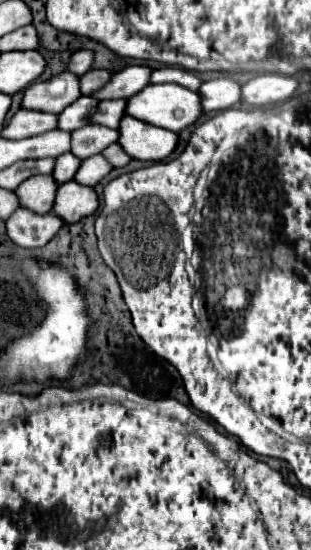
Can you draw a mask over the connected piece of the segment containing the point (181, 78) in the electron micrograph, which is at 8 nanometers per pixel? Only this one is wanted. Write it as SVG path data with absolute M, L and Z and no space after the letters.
M159 68L159 70L153 70L151 84L165 84L165 82L179 84L179 86L189 88L189 90L197 90L201 86L201 80L193 72L187 72L183 68Z

